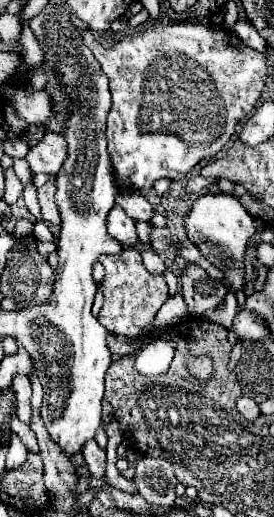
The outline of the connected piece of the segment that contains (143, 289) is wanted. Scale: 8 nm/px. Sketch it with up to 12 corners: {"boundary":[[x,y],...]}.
{"boundary":[[135,247],[102,254],[105,303],[97,317],[129,339],[169,299],[163,275]]}

